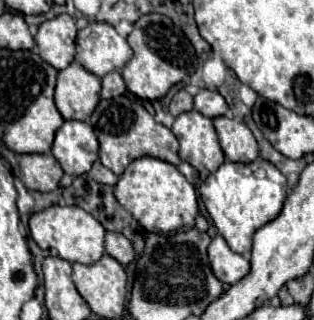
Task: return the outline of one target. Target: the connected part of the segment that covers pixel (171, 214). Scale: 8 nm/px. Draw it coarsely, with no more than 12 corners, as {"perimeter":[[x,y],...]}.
{"perimeter":[[137,158],[115,198],[147,232],[189,230],[195,186],[173,164]]}

